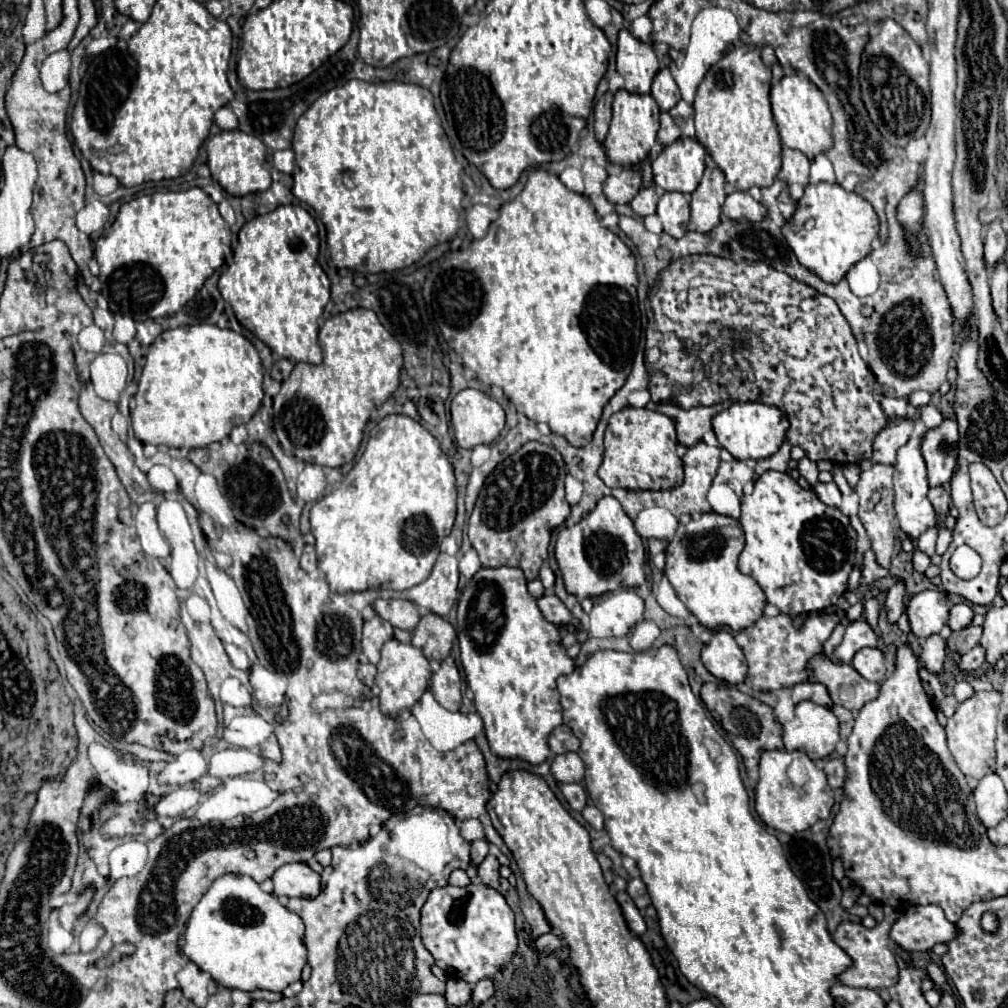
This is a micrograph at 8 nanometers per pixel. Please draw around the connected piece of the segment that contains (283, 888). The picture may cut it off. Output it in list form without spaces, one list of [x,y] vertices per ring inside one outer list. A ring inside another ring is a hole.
[[[304,862],[281,866],[273,874],[273,894],[287,898],[315,898],[321,890],[319,874],[313,872]]]

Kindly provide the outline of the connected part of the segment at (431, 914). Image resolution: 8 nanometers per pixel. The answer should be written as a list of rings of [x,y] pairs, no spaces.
[[[483,884],[435,888],[421,908],[421,940],[439,968],[473,986],[511,962],[517,950],[515,916],[505,898]]]

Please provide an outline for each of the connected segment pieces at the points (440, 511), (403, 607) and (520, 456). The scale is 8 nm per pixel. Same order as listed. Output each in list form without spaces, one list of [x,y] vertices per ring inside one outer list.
[[[389,414],[385,416],[369,434],[365,452],[361,454],[361,458],[355,462],[353,470],[335,486],[335,490],[325,496],[323,500],[315,502],[311,508],[311,534],[317,538],[317,560],[319,560],[319,568],[325,572],[327,582],[331,586],[333,592],[337,594],[345,594],[345,592],[361,592],[361,590],[369,590],[369,588],[377,588],[377,586],[387,586],[391,590],[407,590],[413,588],[417,584],[421,584],[425,578],[429,578],[433,564],[439,556],[439,544],[441,540],[451,532],[453,528],[453,520],[456,518],[456,502],[457,502],[457,486],[455,474],[453,474],[453,466],[447,458],[447,454],[441,450],[439,440],[425,430],[417,420],[403,416],[403,414]]]
[[[377,598],[373,602],[373,610],[391,626],[403,628],[403,630],[413,630],[413,626],[419,622],[419,612],[413,602],[409,600],[383,600]]]
[[[527,442],[513,456],[501,462],[491,476],[487,476],[485,486],[477,496],[477,504],[469,518],[469,540],[477,550],[483,566],[517,566],[525,572],[527,580],[537,578],[539,566],[547,558],[547,548],[551,540],[551,530],[563,524],[569,516],[569,504],[565,500],[565,462],[561,454],[547,444]]]

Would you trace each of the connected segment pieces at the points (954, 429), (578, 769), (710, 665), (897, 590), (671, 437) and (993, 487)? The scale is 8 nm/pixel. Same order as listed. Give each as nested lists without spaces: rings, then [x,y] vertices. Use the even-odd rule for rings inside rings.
[[[943,418],[937,428],[931,428],[921,438],[921,454],[927,464],[929,486],[947,484],[957,466],[959,426],[953,418]]]
[[[565,752],[553,758],[551,774],[557,782],[581,782],[585,774],[585,764],[575,752]]]
[[[725,628],[715,630],[711,642],[703,646],[701,660],[715,678],[725,680],[729,684],[739,684],[747,676],[745,656],[731,632]]]
[[[899,578],[887,592],[887,600],[885,600],[885,610],[887,610],[887,618],[891,624],[897,624],[899,616],[903,614],[905,610],[905,602],[903,602],[903,596],[905,596],[905,580]]]
[[[623,408],[615,412],[605,430],[605,456],[599,478],[611,488],[667,490],[683,480],[683,464],[675,454],[677,438],[673,420],[647,408]]]
[[[983,462],[969,464],[974,508],[985,526],[997,526],[1007,514],[1007,500],[993,472]]]

